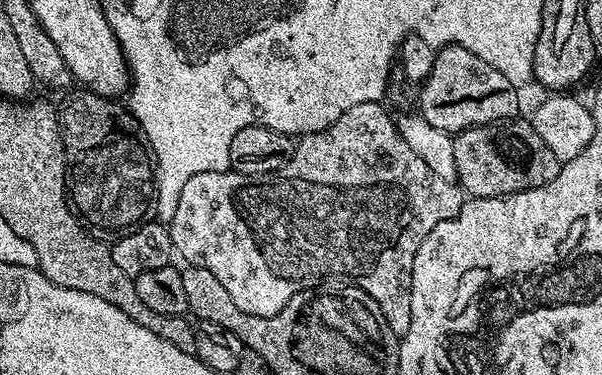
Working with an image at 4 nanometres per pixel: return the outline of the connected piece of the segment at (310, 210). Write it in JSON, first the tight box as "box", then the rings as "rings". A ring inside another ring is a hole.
{"box":[169,101,465,339],"rings":[[[377,101],[369,103],[357,103],[341,115],[327,129],[316,133],[309,133],[298,138],[295,154],[285,167],[281,167],[272,173],[266,173],[263,177],[246,177],[243,173],[228,171],[226,173],[202,173],[193,175],[189,183],[181,191],[181,199],[177,199],[177,211],[173,211],[173,219],[169,223],[171,230],[171,247],[176,254],[184,257],[187,265],[205,267],[205,271],[213,271],[217,275],[221,287],[229,291],[233,303],[241,307],[249,315],[261,315],[272,317],[293,299],[303,289],[316,288],[324,279],[346,279],[350,284],[355,285],[361,291],[365,291],[381,307],[381,315],[385,315],[385,323],[389,323],[389,331],[393,331],[401,339],[409,331],[409,319],[411,318],[411,272],[413,271],[413,259],[417,255],[417,247],[437,227],[437,223],[445,223],[445,219],[453,219],[459,215],[465,194],[455,181],[437,179],[429,167],[405,143],[405,139],[399,133],[399,126],[396,118],[390,117],[383,110],[384,106]]]}

